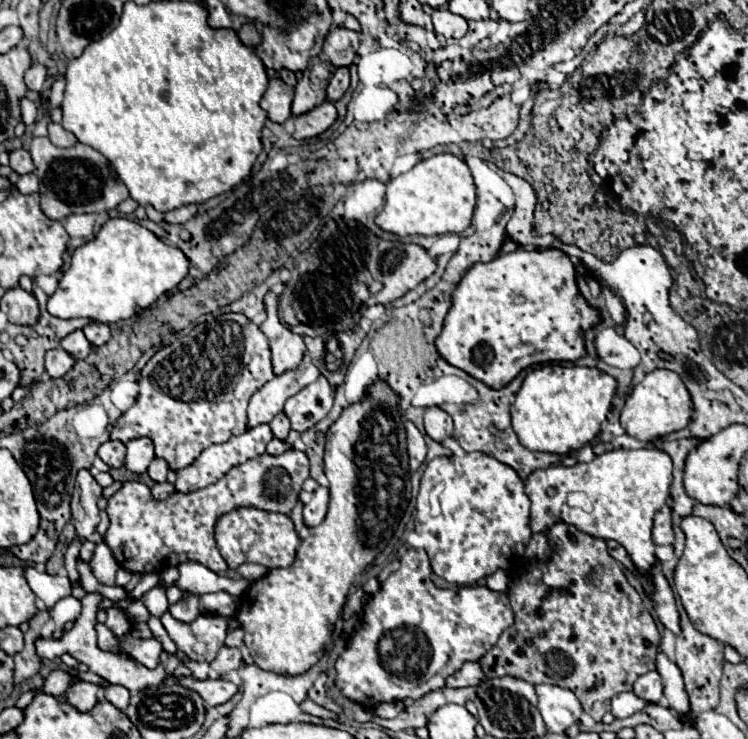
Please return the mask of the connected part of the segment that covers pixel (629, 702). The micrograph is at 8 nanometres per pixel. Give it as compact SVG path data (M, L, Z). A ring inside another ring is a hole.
M622 692L620 696L612 698L612 714L614 718L628 718L634 712L638 712L640 708L644 708L646 702L640 700L638 696L634 696L632 692Z

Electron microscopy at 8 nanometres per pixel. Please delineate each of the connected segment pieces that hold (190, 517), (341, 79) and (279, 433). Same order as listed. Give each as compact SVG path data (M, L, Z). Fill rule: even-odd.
M288 450L280 456L258 456L234 466L216 484L180 494L174 492L164 502L156 502L150 496L150 488L142 482L124 482L124 486L108 500L106 512L110 526L104 534L104 542L110 546L116 562L138 574L164 572L170 566L194 560L212 572L224 572L228 566L220 556L214 540L214 522L224 514L240 506L256 506L268 512L290 514L298 502L300 488L308 474L308 456L300 450Z
M338 68L326 88L326 96L330 102L336 102L344 96L344 92L348 90L348 84L350 84L350 72L348 68Z
M284 414L276 416L276 420L272 420L270 428L272 428L272 434L274 434L274 438L278 438L278 440L286 440L286 438L288 438L290 424L288 424L288 418L286 418Z

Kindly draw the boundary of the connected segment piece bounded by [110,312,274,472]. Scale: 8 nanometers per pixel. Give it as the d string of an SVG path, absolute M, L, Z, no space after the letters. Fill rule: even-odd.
M222 314L164 346L146 362L138 380L138 400L116 420L110 440L126 444L146 436L154 442L156 458L166 460L176 472L190 466L204 448L246 432L248 400L272 378L270 346L262 330L244 314Z

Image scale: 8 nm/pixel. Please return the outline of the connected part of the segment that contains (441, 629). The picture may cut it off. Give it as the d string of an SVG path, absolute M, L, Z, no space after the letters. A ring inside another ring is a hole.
M410 548L404 558L400 560L400 568L388 576L388 580L380 586L380 590L370 598L370 602L366 604L364 608L364 616L360 620L360 624L356 626L354 630L354 636L350 638L346 650L340 654L338 662L336 662L336 672L338 672L338 688L342 690L344 696L348 696L350 700L358 702L360 706L364 708L374 708L376 704L382 704L382 702L398 702L398 700L404 700L404 698L420 698L428 692L432 692L436 686L436 678L438 680L444 680L446 676L458 672L466 662L478 662L486 652L488 648L492 648L492 644L496 644L496 640L500 638L500 634L510 628L514 624L514 612L508 604L508 596L506 592L494 592L486 586L460 586L460 588L454 588L454 590L442 590L442 588L436 588L434 582L430 580L432 576L432 568L430 568L430 562L428 562L428 554L426 550L422 548Z

